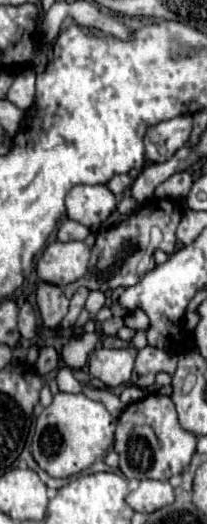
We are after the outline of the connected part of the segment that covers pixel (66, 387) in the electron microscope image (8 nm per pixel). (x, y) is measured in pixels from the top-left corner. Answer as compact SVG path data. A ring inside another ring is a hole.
M62 367L58 370L56 382L61 392L73 394L82 392L82 384L74 377L73 370L68 367Z

